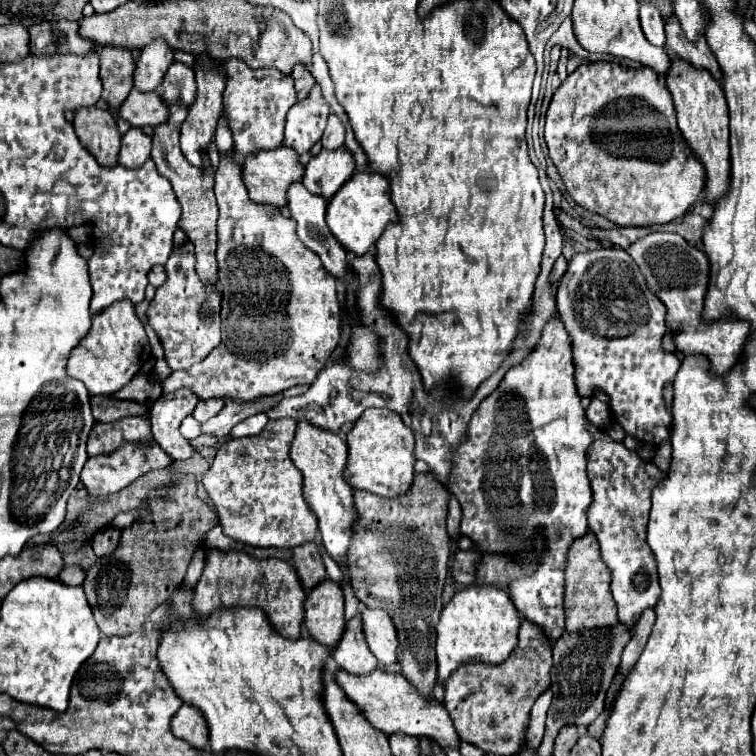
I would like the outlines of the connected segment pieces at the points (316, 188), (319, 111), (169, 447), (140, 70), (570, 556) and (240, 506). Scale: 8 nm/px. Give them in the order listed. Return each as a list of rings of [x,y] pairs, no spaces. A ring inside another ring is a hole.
[[[345,145],[337,149],[321,149],[321,153],[307,163],[303,185],[311,193],[331,199],[353,173],[355,159]]]
[[[315,85],[307,99],[297,101],[287,113],[285,147],[293,147],[299,155],[309,151],[323,135],[329,117],[329,103],[323,97],[321,85]]]
[[[173,393],[173,397],[159,397],[151,405],[149,419],[153,439],[173,461],[187,461],[197,453],[197,449],[179,433],[181,421],[185,415],[193,413],[197,403],[199,401],[189,397],[189,393]]]
[[[155,39],[141,49],[141,57],[135,67],[135,89],[155,91],[161,85],[165,69],[173,63],[175,51],[165,39]]]
[[[587,531],[575,539],[567,551],[565,567],[565,627],[567,631],[585,631],[617,625],[617,607],[611,595],[611,571],[601,559],[597,537]]]
[[[269,421],[255,437],[241,437],[223,443],[217,457],[203,477],[203,485],[213,499],[223,533],[251,547],[293,549],[319,535],[317,519],[305,505],[301,493],[301,471],[289,457],[297,421]]]

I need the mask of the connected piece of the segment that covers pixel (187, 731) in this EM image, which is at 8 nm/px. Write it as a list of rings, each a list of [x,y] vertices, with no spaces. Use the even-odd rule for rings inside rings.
[[[183,705],[171,721],[171,731],[175,737],[187,741],[195,749],[203,749],[207,745],[207,725],[205,719],[197,709],[189,709],[189,705]]]

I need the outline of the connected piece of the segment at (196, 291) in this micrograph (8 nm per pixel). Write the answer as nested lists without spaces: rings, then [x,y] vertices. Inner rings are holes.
[[[189,239],[181,249],[171,251],[165,271],[167,279],[149,303],[147,321],[161,339],[167,365],[173,371],[189,369],[191,365],[201,363],[221,343],[221,293],[217,285],[205,285],[195,275],[195,255]]]

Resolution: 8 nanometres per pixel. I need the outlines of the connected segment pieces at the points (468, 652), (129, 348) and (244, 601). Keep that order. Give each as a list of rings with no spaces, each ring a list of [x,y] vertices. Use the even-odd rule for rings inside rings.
[[[471,585],[469,589],[457,591],[453,599],[445,605],[435,627],[439,683],[443,685],[455,669],[471,661],[481,659],[481,663],[503,663],[517,645],[519,625],[519,611],[505,589],[491,585]]]
[[[117,301],[93,315],[93,325],[87,337],[71,351],[67,373],[85,383],[89,395],[113,395],[125,387],[145,365],[151,349],[145,327],[135,315],[131,301]]]
[[[209,549],[203,575],[195,587],[193,607],[201,615],[209,615],[217,607],[261,607],[271,625],[289,639],[297,639],[303,623],[305,591],[293,565],[285,559],[255,559],[245,551]]]

